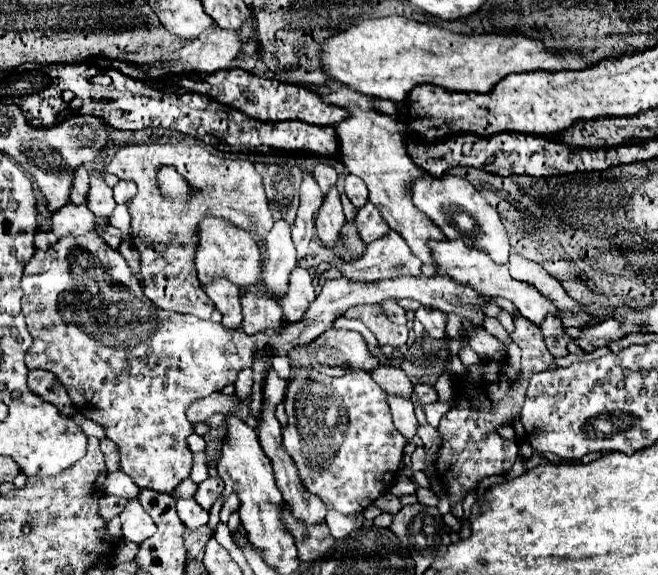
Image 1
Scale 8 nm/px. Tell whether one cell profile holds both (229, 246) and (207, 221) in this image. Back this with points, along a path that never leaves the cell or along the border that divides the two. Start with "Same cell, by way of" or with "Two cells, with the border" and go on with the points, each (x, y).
Same cell, by way of (216, 231)

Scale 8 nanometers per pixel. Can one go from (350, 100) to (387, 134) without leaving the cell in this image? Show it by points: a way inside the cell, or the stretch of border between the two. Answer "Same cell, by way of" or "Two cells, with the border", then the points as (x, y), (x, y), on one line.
Same cell, by way of (365, 131)

